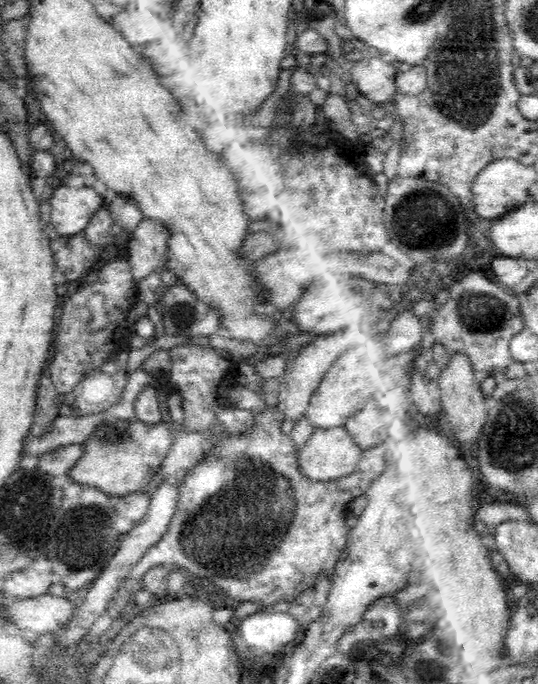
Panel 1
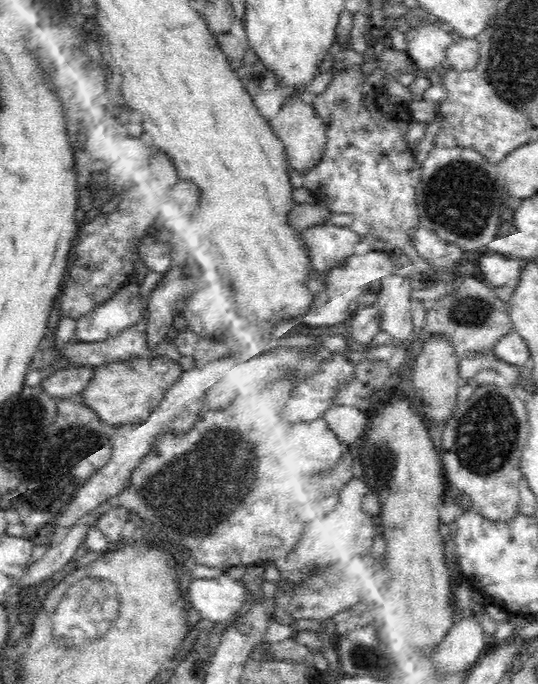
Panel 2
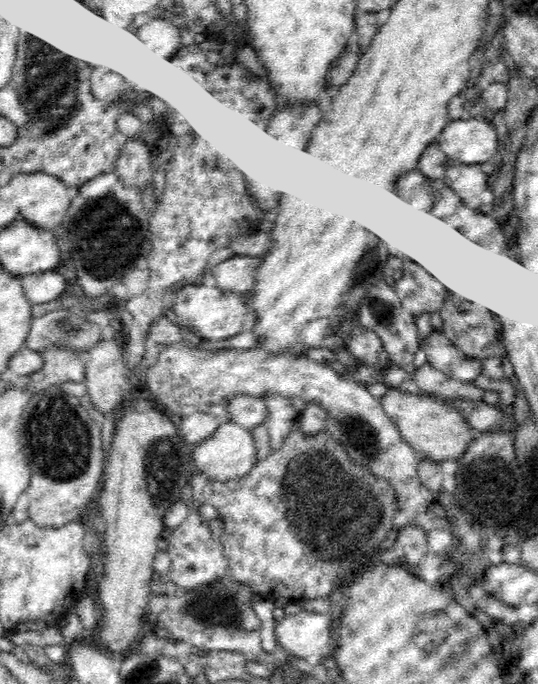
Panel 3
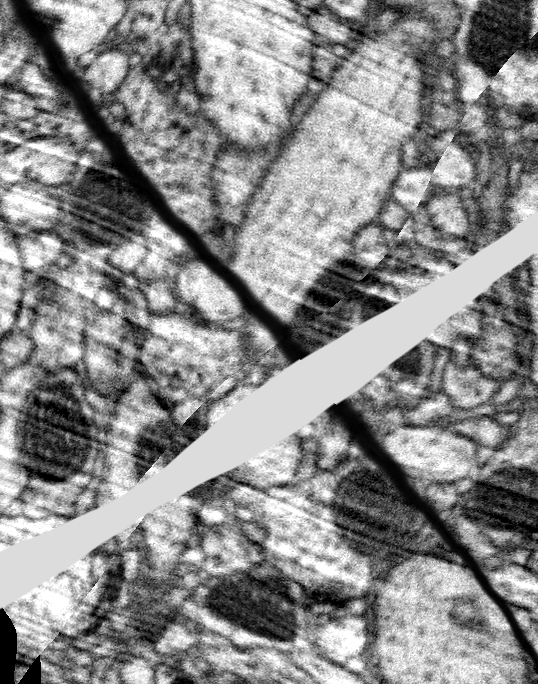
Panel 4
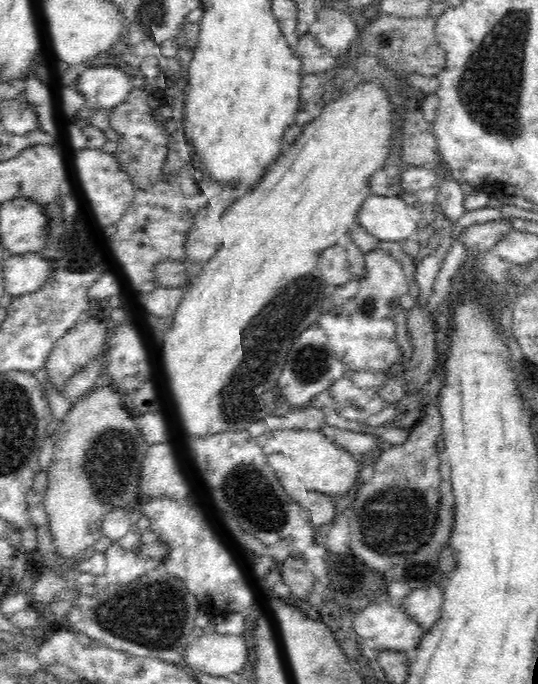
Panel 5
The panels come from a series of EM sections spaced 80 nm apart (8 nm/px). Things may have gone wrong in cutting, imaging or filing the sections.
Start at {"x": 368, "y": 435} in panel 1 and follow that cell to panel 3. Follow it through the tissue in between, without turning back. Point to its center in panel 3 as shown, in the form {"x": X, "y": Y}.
{"x": 197, "y": 427}

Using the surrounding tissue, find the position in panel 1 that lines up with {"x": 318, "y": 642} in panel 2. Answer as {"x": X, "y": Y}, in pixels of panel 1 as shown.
{"x": 381, "y": 662}

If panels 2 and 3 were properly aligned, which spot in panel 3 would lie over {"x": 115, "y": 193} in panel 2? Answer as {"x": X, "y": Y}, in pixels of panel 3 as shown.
{"x": 471, "y": 194}

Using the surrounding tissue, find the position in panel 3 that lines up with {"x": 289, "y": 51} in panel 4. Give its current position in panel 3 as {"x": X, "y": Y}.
{"x": 337, "y": 21}

